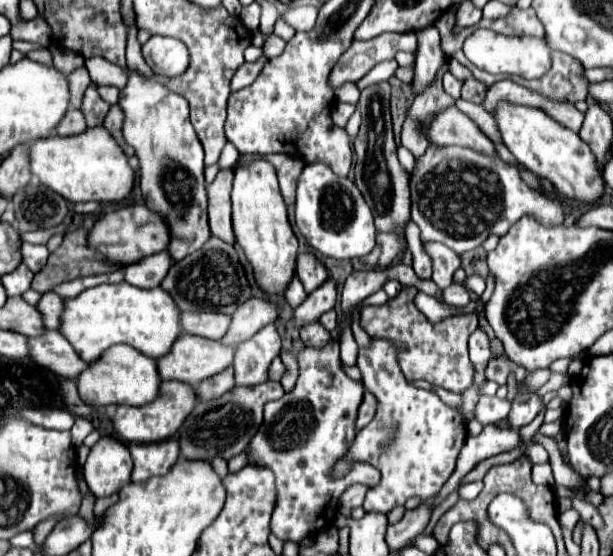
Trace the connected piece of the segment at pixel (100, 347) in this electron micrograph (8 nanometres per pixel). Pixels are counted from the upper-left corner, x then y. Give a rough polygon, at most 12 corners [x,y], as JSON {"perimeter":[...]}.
{"perimeter":[[99,284],[67,300],[83,360],[115,344],[161,358],[183,334],[163,288]]}

